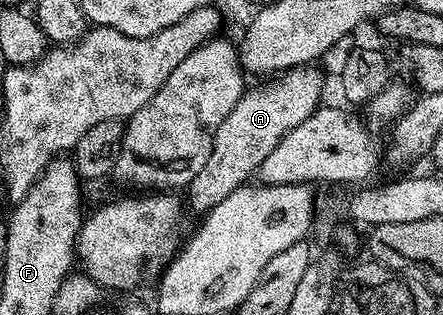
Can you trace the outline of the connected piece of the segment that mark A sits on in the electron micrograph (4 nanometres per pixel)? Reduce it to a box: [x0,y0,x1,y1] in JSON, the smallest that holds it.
[188,65,322,216]

